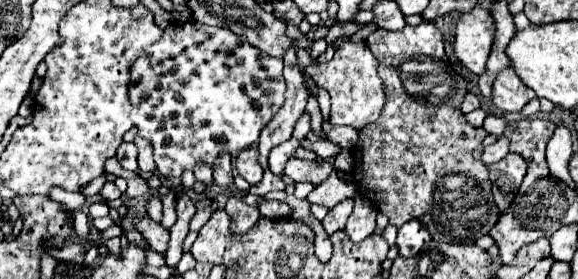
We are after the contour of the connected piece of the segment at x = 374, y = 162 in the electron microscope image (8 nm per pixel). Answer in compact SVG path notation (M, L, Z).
M431 22L405 26L395 32L379 28L367 38L367 46L379 60L379 76L383 80L387 104L379 122L359 130L359 142L351 152L355 160L353 180L359 194L371 200L379 212L387 214L393 226L401 226L415 218L427 226L435 242L473 244L497 224L499 208L493 202L487 166L471 156L473 148L483 142L487 132L467 124L459 110L467 94L467 80L453 72L443 50L443 34Z

